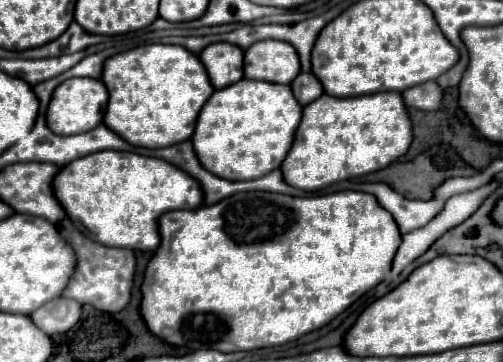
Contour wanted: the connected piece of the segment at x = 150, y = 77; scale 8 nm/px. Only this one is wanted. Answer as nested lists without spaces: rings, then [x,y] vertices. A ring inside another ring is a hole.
[[[166,44],[138,46],[128,52],[110,56],[104,62],[100,80],[104,82],[110,96],[106,104],[104,124],[128,144],[142,146],[142,148],[166,148],[188,140],[194,132],[198,112],[214,92],[200,58],[196,54],[190,54],[182,46],[166,46]]]

